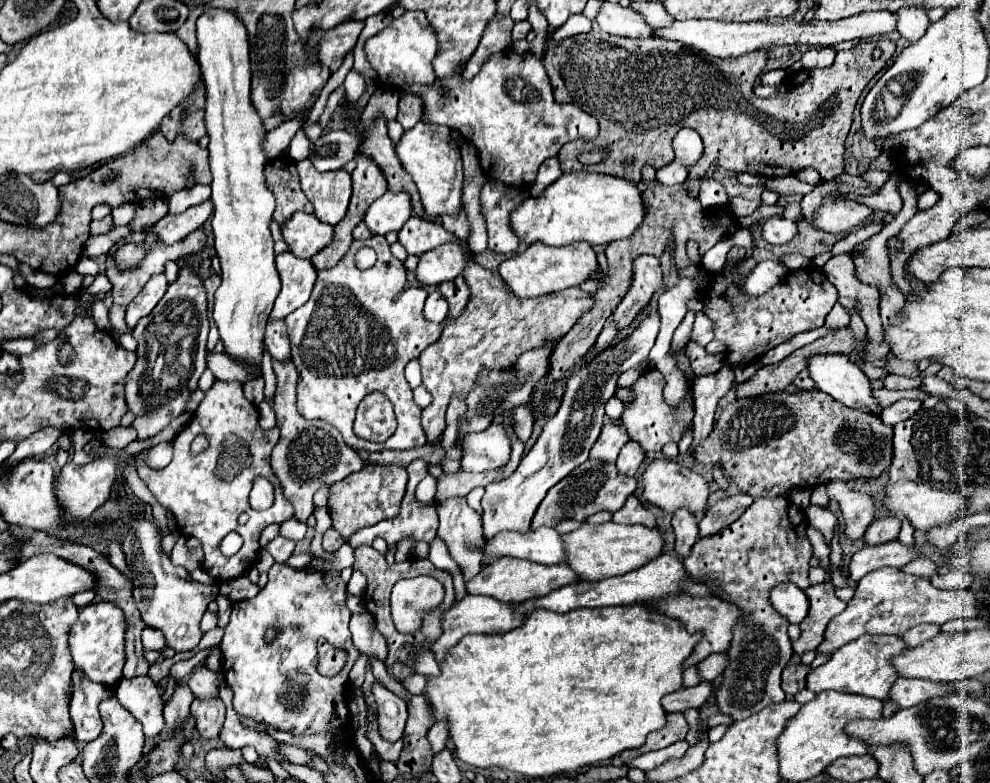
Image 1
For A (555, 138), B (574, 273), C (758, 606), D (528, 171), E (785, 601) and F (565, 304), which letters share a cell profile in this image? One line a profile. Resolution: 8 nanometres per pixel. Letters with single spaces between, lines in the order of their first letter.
A D
B
C
E
F

